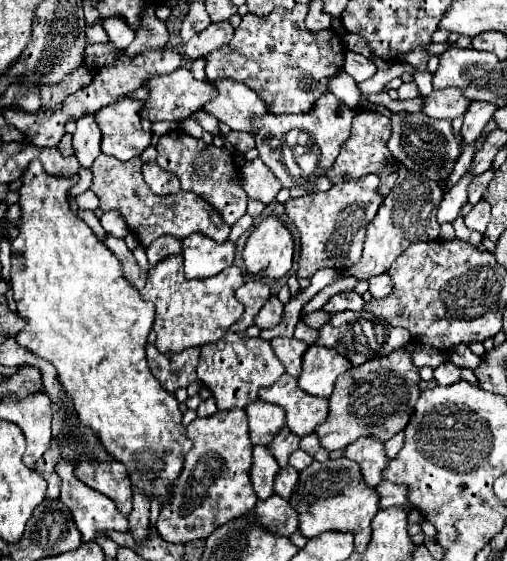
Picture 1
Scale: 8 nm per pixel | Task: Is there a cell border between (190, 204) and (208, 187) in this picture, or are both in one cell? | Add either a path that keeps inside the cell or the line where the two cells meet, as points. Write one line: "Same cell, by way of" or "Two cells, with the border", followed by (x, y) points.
Two cells, with the border (181, 190), (189, 191), (202, 197), (206, 203), (214, 207), (219, 216), (222, 217), (223, 222), (226, 222), (231, 228)

